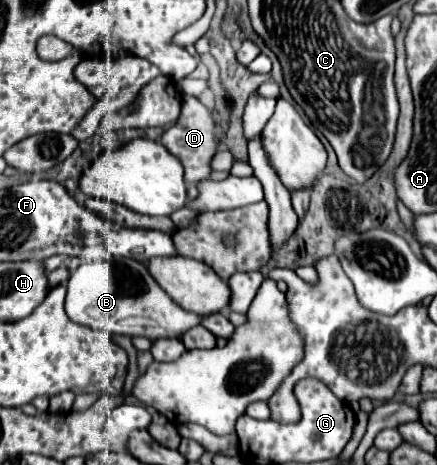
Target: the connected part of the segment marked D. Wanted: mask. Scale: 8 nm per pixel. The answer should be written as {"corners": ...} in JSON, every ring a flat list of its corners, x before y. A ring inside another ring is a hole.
{"corners":[[183,95,181,115,179,115,177,123,163,133,161,143,167,147,167,151,171,155,175,155,183,163,183,167,185,167,185,183,197,185,197,183,211,177,211,159,217,153,215,129,217,129,217,121,213,117,213,111,209,107,205,107,197,97]]}

